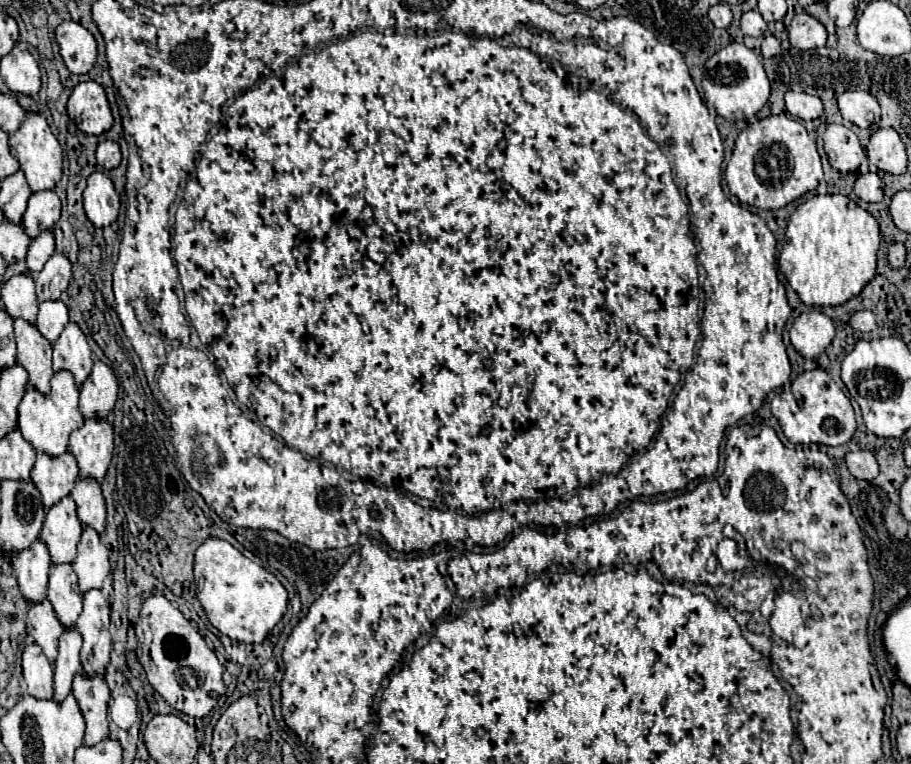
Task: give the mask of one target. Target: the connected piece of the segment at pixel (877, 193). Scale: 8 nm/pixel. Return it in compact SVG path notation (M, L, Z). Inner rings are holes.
M874 168L862 172L854 182L854 192L864 202L880 202L884 196L884 182Z

